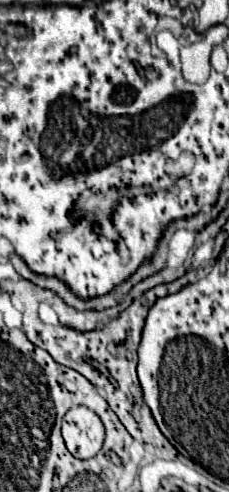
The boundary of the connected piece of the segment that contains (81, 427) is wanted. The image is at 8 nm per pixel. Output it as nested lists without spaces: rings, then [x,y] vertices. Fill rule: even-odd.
[[[71,407],[63,417],[63,439],[67,449],[79,459],[91,459],[103,445],[103,423],[87,407]]]

